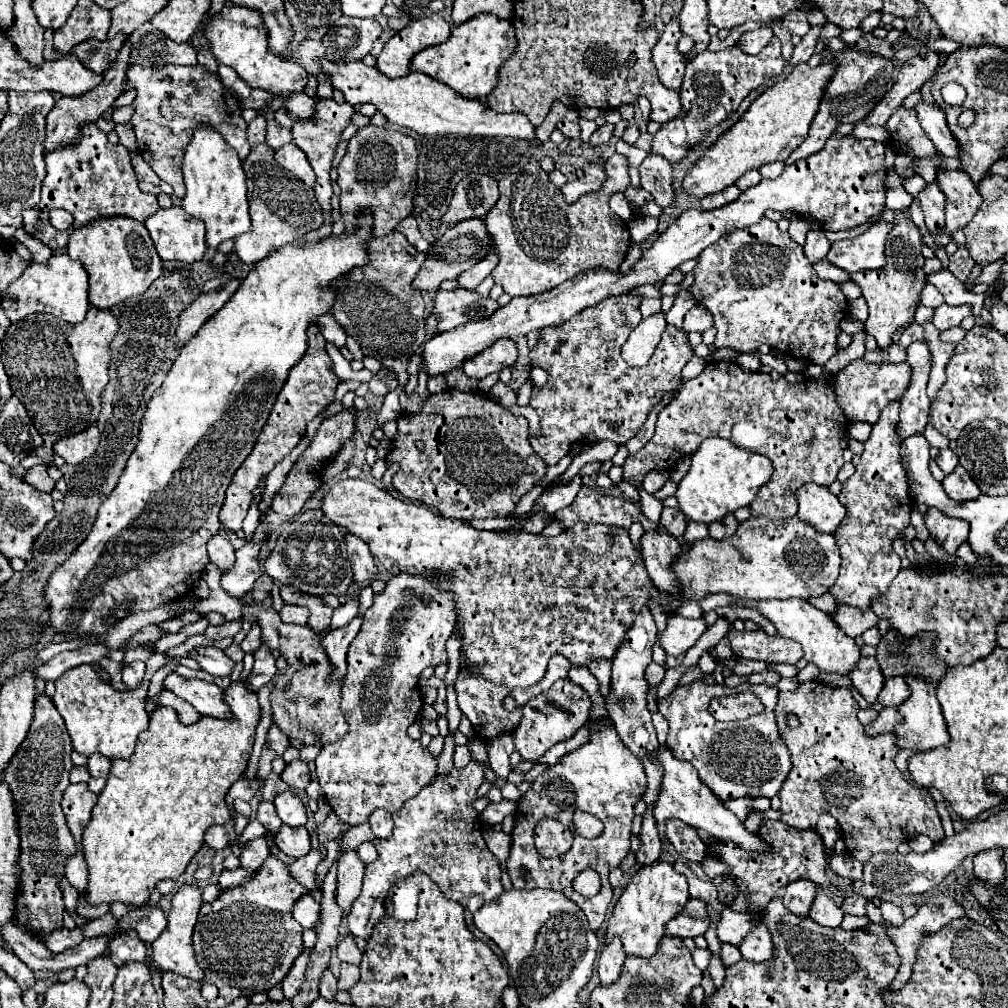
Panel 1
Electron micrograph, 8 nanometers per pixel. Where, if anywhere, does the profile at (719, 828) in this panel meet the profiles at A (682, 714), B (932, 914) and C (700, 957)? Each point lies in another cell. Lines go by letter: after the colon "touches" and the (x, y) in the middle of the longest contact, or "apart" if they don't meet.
A: touches (696, 772)
B: apart
C: apart

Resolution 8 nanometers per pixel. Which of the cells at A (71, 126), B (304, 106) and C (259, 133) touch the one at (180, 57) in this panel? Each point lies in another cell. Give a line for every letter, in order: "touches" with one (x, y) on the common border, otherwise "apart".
A: touches (129, 53)
B: apart
C: apart

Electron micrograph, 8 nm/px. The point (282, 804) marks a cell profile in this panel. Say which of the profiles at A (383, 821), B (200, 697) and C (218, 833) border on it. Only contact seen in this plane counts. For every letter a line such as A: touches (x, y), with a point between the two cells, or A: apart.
A: apart
B: apart
C: apart

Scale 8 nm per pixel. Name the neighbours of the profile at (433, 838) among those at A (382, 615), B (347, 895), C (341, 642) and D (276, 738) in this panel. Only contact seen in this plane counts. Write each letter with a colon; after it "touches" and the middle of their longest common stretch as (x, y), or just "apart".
A: touches (413, 796)
B: touches (360, 889)
C: apart
D: apart

